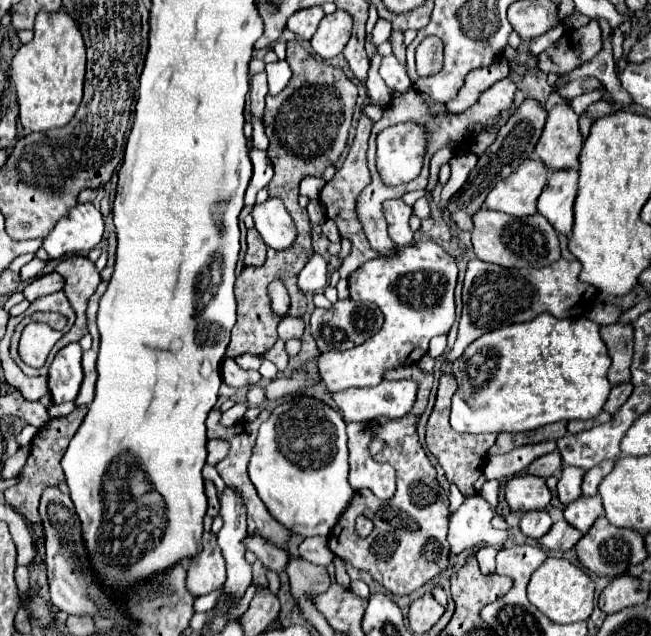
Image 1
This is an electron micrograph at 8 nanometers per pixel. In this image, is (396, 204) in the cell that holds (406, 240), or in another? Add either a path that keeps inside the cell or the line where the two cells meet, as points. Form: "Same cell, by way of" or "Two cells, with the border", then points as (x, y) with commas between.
Same cell, by way of (400, 222)

